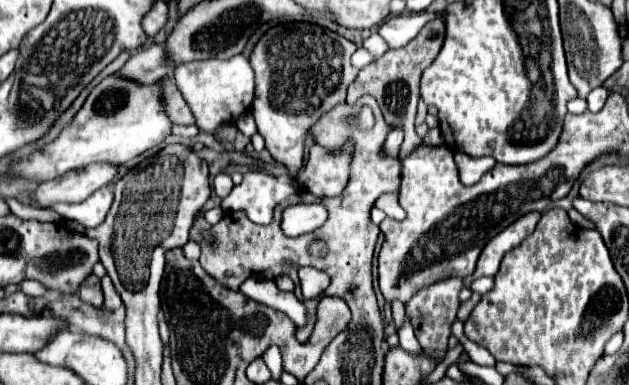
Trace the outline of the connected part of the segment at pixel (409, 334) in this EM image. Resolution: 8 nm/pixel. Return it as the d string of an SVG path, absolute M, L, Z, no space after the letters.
M405 315L403 323L399 325L399 345L401 345L405 351L409 351L409 353L421 351L421 345L419 345L419 341L417 341L417 337L415 337L415 327L413 327L409 315Z

